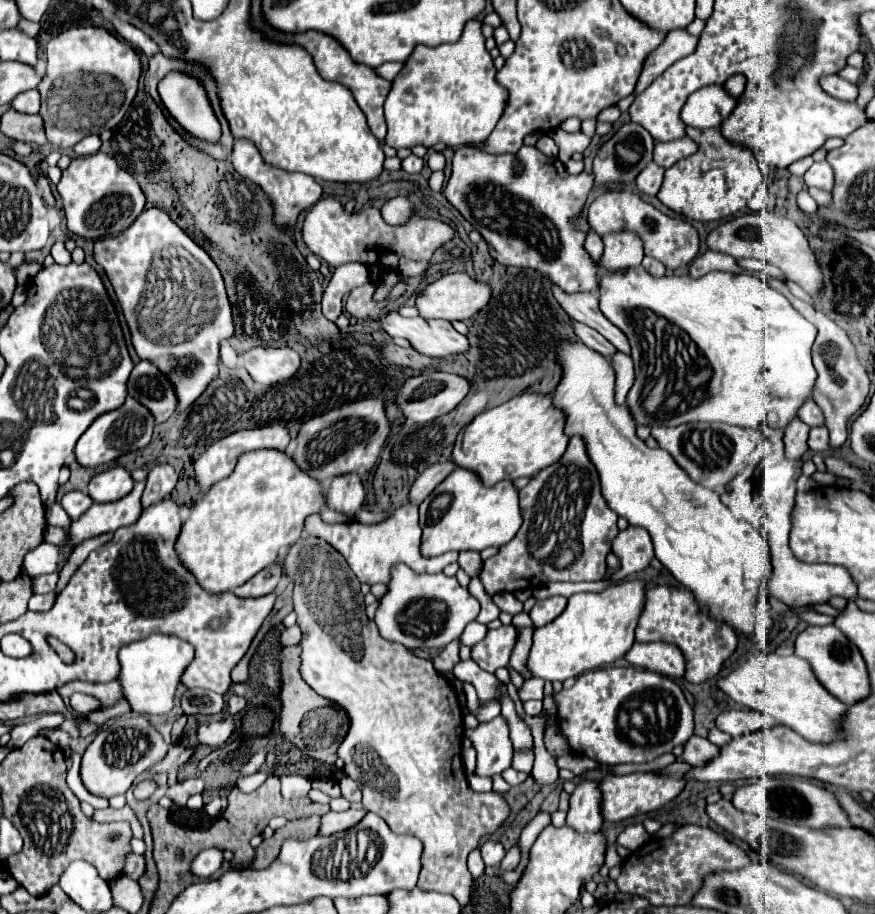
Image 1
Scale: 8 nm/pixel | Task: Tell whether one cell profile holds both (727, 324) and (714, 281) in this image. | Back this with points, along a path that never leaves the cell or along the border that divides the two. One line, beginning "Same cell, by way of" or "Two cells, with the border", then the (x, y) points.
Same cell, by way of (707, 307)

